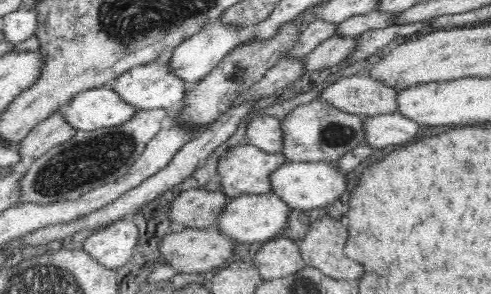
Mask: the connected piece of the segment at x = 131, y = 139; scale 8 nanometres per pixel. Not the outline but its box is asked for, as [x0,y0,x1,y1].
[18,111,167,204]

